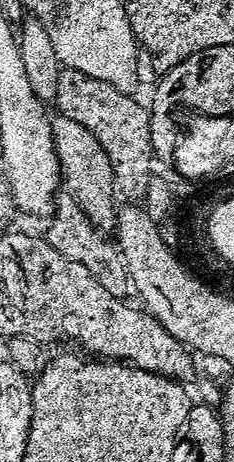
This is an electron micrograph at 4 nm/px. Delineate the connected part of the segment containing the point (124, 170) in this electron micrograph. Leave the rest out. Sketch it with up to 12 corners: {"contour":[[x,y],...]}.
{"contour":[[90,78],[81,125],[109,156],[129,198],[154,176],[149,110],[133,94]]}

